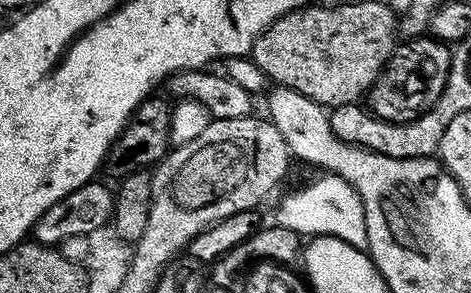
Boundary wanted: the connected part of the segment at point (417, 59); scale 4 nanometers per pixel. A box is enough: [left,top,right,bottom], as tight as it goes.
[368,34,452,124]

